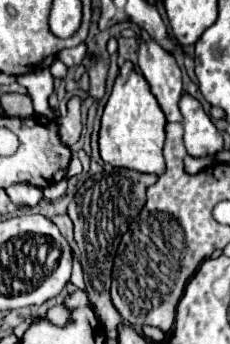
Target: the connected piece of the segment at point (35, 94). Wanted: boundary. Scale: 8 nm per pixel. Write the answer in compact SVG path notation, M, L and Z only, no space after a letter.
M38 70L38 72L28 72L18 76L18 82L26 86L32 102L34 102L34 114L52 118L52 110L48 104L50 94L54 92L54 76L50 70Z

